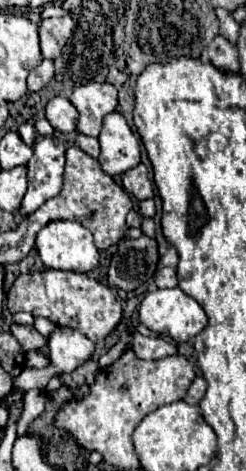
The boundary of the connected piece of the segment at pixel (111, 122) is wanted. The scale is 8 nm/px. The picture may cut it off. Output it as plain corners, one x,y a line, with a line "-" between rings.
112,112
104,118
98,162
108,176
120,176
140,164
140,140
132,134
124,116

